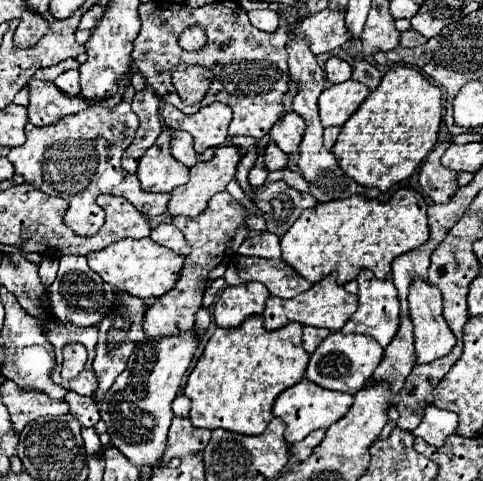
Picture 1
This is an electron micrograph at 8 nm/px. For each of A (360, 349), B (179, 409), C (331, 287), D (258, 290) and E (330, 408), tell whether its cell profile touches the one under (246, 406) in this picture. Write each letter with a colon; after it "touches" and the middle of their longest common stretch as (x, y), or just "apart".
A: touches (307, 365)
B: touches (190, 402)
C: touches (280, 327)
D: touches (240, 323)
E: touches (281, 392)

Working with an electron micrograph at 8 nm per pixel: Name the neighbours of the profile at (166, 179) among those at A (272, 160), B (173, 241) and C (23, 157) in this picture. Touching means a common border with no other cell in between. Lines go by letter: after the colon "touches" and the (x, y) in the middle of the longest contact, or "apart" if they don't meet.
A: apart
B: apart
C: touches (148, 191)

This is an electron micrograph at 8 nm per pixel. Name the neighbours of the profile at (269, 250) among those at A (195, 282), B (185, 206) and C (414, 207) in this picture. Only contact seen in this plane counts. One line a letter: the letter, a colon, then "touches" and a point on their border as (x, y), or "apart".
A: touches (257, 231)
B: apart
C: touches (280, 247)

